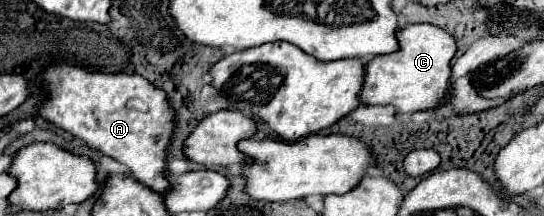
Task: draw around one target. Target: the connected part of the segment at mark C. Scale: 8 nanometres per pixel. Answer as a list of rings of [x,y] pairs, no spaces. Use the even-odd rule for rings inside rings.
[[[412,24],[398,30],[400,50],[376,56],[366,64],[366,82],[362,88],[364,104],[390,104],[400,114],[418,110],[436,110],[448,102],[450,92],[450,60],[456,54],[454,38],[432,24]]]

